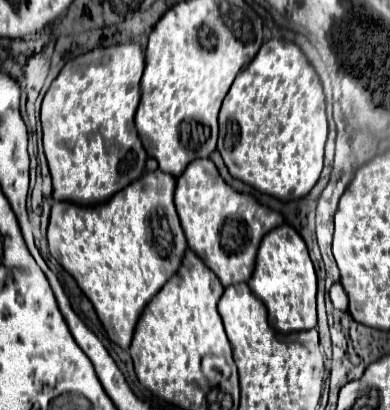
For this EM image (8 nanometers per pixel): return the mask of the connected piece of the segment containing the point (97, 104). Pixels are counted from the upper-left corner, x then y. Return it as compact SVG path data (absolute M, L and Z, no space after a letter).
M128 42L128 44L114 44L114 46L108 46L108 48L96 48L92 52L86 52L70 62L66 62L66 66L60 70L60 74L56 76L56 80L50 84L44 100L42 100L42 110L40 110L40 116L42 116L42 142L44 142L44 154L46 154L46 160L48 160L48 166L50 166L50 174L52 174L52 180L54 180L54 200L70 200L70 202L78 202L78 204L100 204L104 200L108 200L112 194L116 194L120 188L126 188L132 180L138 180L144 172L144 164L146 164L146 150L138 138L138 132L134 128L134 112L138 108L138 102L140 102L140 78L142 78L142 72L144 72L144 50L142 46L138 46L136 42Z

